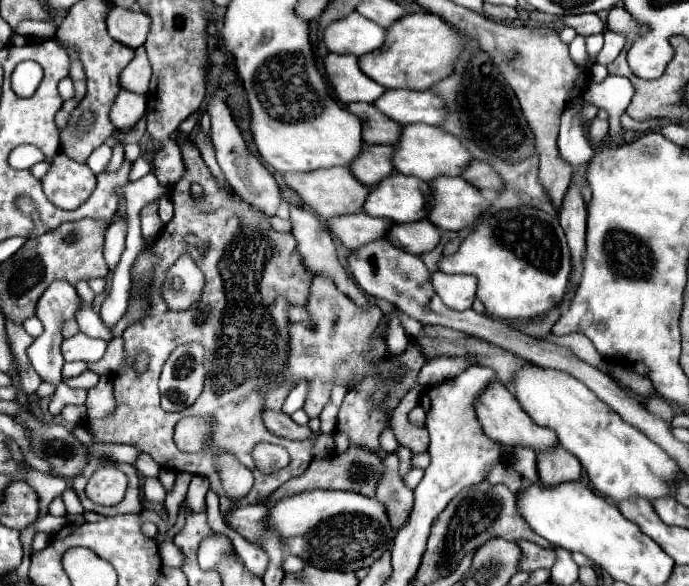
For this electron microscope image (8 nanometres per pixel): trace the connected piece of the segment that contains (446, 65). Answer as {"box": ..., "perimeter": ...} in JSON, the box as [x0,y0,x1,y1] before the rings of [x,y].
{"box":[359,12,461,90],"perimeter":[[[429,12],[405,14],[387,28],[385,42],[375,52],[359,56],[359,68],[385,88],[429,90],[437,80],[443,80],[451,70],[461,50],[461,36],[439,16]]]}

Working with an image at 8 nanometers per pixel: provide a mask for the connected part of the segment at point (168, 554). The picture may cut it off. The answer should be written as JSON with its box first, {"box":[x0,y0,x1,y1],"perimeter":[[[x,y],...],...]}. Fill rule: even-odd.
{"box":[159,540,184,568],"perimeter":[[[165,540],[161,546],[159,546],[159,554],[161,554],[161,560],[163,564],[175,564],[175,566],[169,566],[169,568],[179,568],[182,566],[184,558],[183,554],[171,544],[171,540]]]}

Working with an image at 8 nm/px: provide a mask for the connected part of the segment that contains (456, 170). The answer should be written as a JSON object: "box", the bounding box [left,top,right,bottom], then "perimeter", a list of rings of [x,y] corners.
{"box":[391,124,471,180],"perimeter":[[[409,124],[403,126],[399,140],[393,144],[391,164],[393,170],[405,176],[417,176],[421,180],[433,180],[435,176],[459,176],[465,168],[465,162],[469,162],[471,156],[461,148],[459,140],[455,136],[449,136],[439,126],[427,126],[427,124]]]}

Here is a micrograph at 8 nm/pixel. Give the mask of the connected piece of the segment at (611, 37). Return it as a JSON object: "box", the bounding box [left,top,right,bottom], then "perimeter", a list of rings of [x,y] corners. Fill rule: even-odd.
{"box":[595,30,625,66],"perimeter":[[[607,30],[605,32],[605,44],[603,44],[601,52],[595,58],[595,64],[603,64],[603,66],[611,64],[617,58],[617,54],[621,52],[623,44],[625,44],[625,38],[621,34],[615,34],[615,32]]]}

